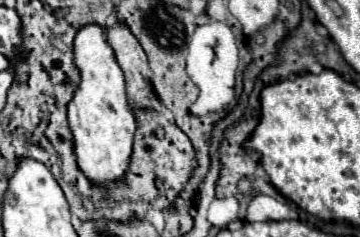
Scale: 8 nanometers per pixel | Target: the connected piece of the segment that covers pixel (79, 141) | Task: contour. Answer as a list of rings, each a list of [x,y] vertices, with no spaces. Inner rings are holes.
[[[88,25],[78,31],[74,39],[74,63],[82,75],[76,95],[68,105],[68,125],[74,135],[74,153],[86,179],[94,187],[110,191],[112,185],[120,183],[130,169],[136,119],[126,99],[122,69],[114,61],[114,53],[104,41],[98,25]]]

